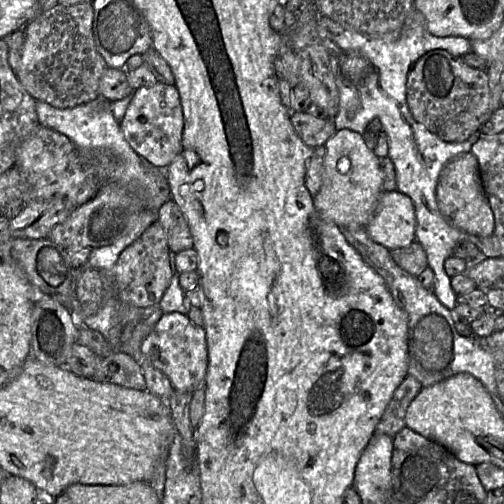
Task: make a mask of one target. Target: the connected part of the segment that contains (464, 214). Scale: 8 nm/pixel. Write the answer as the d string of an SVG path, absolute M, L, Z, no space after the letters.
M462 153L443 167L436 186L436 201L441 214L456 228L484 237L493 234L493 212L482 186L477 159L472 153Z

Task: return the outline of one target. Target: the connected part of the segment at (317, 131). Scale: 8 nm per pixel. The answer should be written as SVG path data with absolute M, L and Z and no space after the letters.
M307 111L291 113L291 122L303 143L312 148L324 145L336 131L333 118L317 118Z

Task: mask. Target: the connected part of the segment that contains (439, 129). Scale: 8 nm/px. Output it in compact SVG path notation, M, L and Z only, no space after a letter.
M441 49L422 56L408 74L406 100L413 118L447 142L463 142L491 116L487 71L467 65L462 57Z

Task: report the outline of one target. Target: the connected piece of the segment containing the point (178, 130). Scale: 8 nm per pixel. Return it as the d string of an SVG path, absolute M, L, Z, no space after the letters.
M158 81L134 90L120 122L123 135L132 149L149 164L165 170L181 150L183 127L182 105L176 87Z

